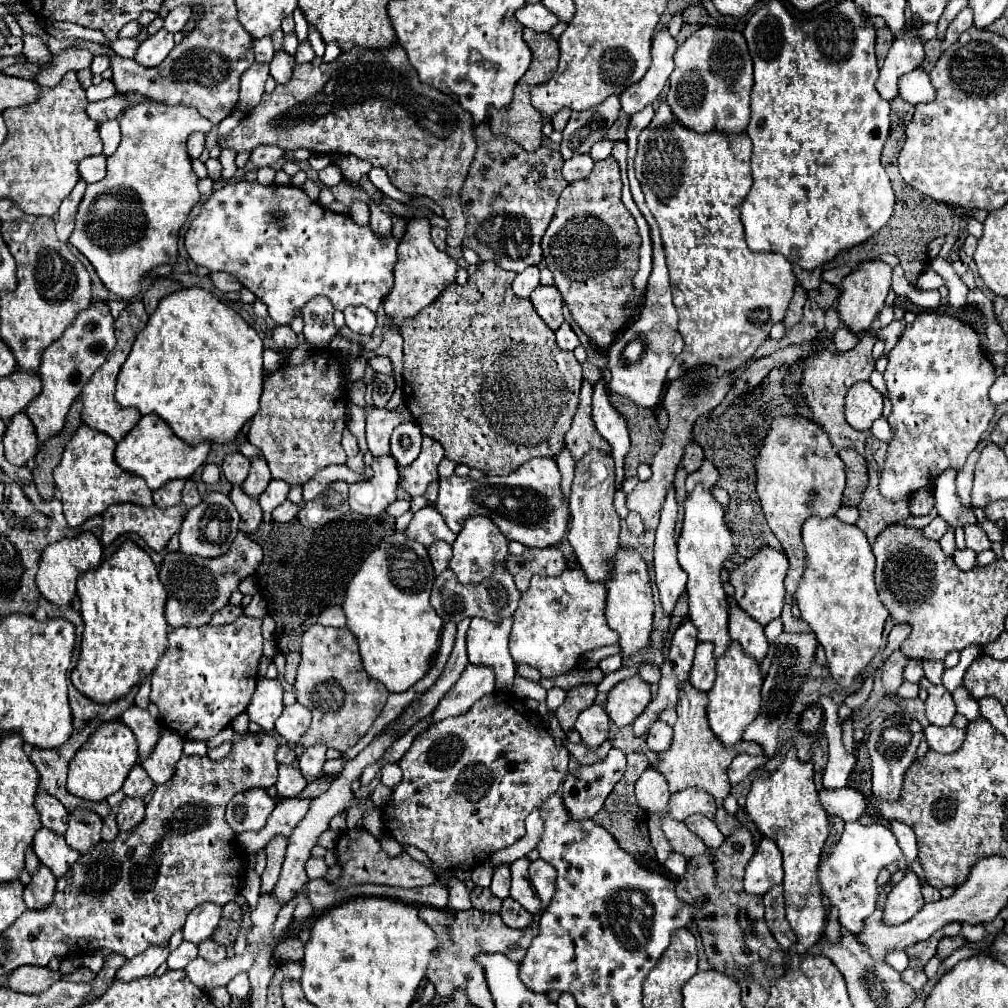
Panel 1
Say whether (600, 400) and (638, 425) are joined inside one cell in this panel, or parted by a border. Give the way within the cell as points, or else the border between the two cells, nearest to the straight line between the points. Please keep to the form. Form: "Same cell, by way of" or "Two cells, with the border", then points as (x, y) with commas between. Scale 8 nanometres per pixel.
Two cells, with the border (609, 393), (611, 405), (617, 409), (618, 414), (622, 418), (626, 419), (629, 428), (630, 449), (624, 462), (626, 478)

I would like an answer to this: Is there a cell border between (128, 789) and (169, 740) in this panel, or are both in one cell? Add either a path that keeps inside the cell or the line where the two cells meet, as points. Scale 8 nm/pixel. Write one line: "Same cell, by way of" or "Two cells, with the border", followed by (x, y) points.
Two cells, with the border (138, 764), (141, 765), (141, 767), (143, 767), (145, 771), (147, 771), (149, 777), (152, 779), (152, 782), (154, 783), (154, 786)

